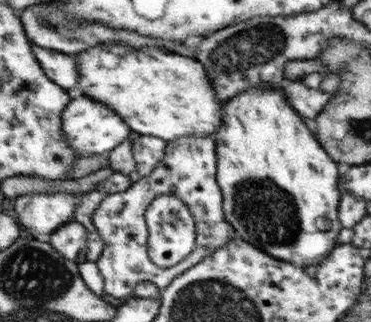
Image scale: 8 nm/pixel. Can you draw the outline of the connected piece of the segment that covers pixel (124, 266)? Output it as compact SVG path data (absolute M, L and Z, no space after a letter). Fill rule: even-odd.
M187 135L185 138L168 141L167 154L152 175L143 177L127 192L110 195L94 216L103 235L106 247L99 266L106 280L106 291L119 302L121 298L137 297L135 289L141 283L154 282L166 289L190 268L226 247L238 234L238 230L226 215L226 197L218 182L218 144L207 135ZM175 195L182 198L197 219L198 243L191 256L181 264L165 268L153 262L150 255L150 228L147 211L157 196Z

